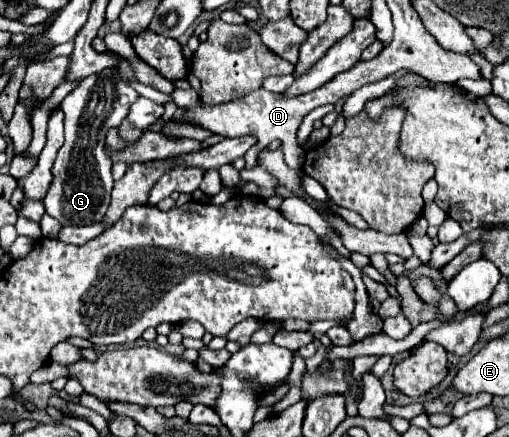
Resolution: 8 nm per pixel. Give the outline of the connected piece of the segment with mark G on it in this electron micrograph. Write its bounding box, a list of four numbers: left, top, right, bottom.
[43,75,139,226]

